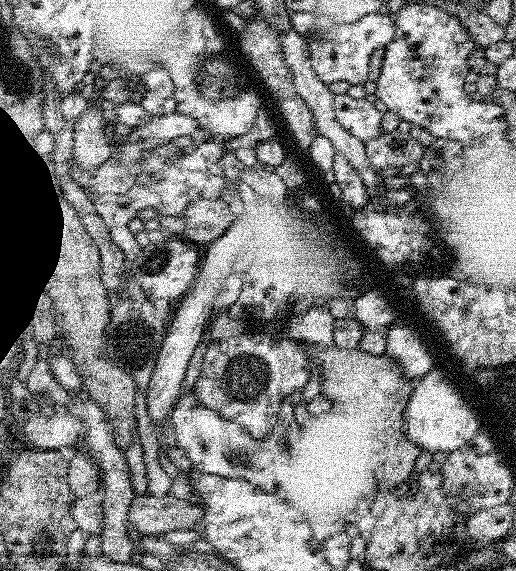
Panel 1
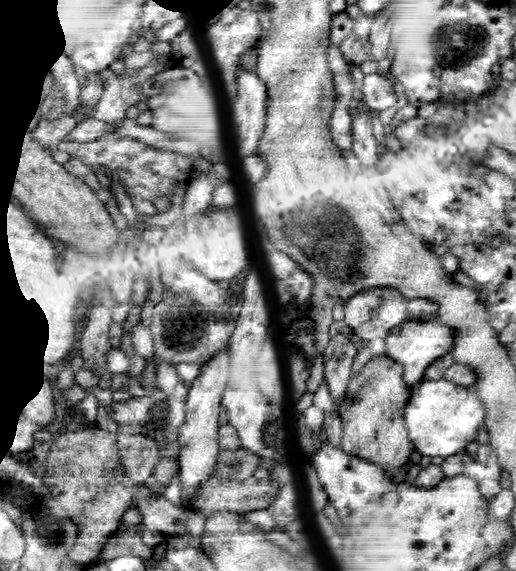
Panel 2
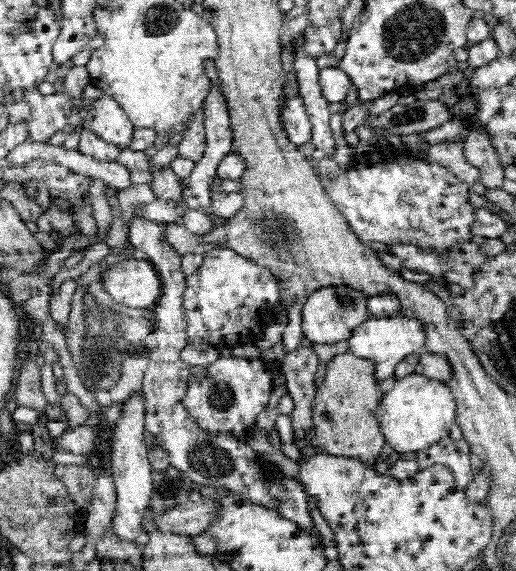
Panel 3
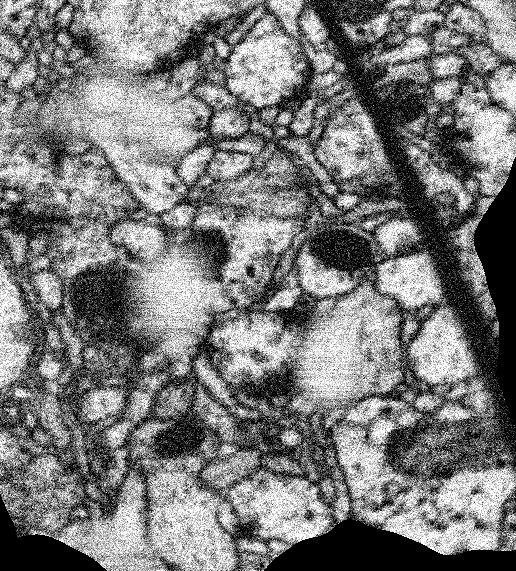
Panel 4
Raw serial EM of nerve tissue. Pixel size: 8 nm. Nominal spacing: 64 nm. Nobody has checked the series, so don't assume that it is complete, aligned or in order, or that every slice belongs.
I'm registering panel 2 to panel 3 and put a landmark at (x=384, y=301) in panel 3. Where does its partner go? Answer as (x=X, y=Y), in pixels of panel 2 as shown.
(x=427, y=302)

